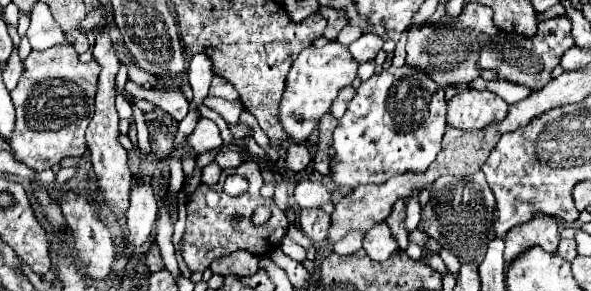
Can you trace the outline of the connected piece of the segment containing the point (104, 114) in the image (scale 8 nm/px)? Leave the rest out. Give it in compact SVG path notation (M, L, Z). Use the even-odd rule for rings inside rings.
M104 27L98 29L92 53L94 53L94 59L100 65L100 77L98 77L98 91L96 91L96 111L94 111L92 121L86 129L86 143L88 143L88 149L90 149L90 159L92 159L100 189L106 197L106 203L118 215L120 227L124 227L124 213L126 213L128 195L130 195L130 169L128 169L126 149L118 143L118 113L116 113L116 107L114 107L114 99L116 99L114 77L120 69L120 59L116 55L116 49L112 47L112 39L108 35L108 29L104 29Z

